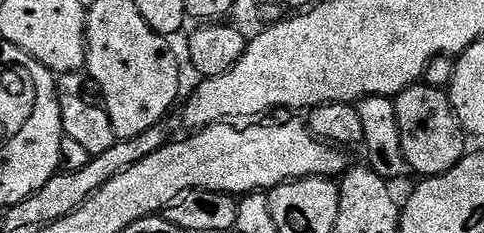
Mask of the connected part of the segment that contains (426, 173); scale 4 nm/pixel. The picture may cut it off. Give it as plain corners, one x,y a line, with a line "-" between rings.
425,83
411,85
410,88
399,93
393,98
396,107
396,123
400,125
400,147
404,151
404,159
411,170
415,169
419,178
435,177
444,175
456,167
468,152
467,134
462,131
462,124
458,122
458,116
454,114
454,109
450,105
450,98
441,88
434,88

